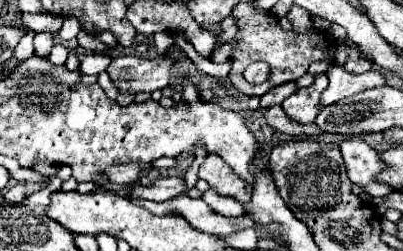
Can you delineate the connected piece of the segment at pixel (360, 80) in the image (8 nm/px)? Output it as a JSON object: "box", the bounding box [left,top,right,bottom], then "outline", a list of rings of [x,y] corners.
{"box":[319,65,385,107],"outline":[[[333,65],[329,69],[329,87],[323,91],[323,95],[319,99],[319,105],[321,107],[333,105],[339,99],[345,99],[349,95],[361,93],[365,89],[373,89],[377,85],[385,85],[385,77],[379,71],[369,71],[369,73],[363,73],[363,75],[353,75],[353,73],[347,73],[343,67]]]}

